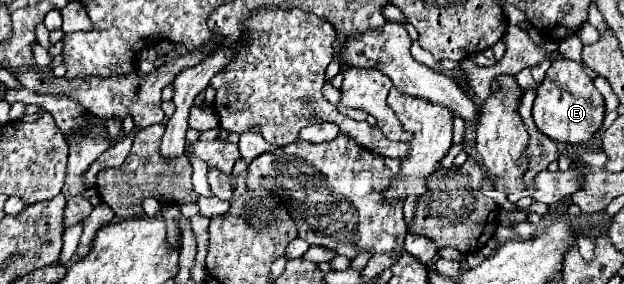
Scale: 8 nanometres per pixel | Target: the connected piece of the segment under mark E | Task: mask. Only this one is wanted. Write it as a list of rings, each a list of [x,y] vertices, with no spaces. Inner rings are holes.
[[[555,55],[545,81],[537,87],[537,99],[533,105],[533,121],[549,139],[563,141],[563,143],[587,143],[593,133],[601,127],[603,115],[605,115],[605,103],[601,93],[593,87],[593,81],[587,83],[589,87],[579,87],[581,79],[587,79],[587,75],[581,71],[581,67],[575,61],[565,59],[563,55]],[[567,71],[571,71],[571,83],[567,83]]]

